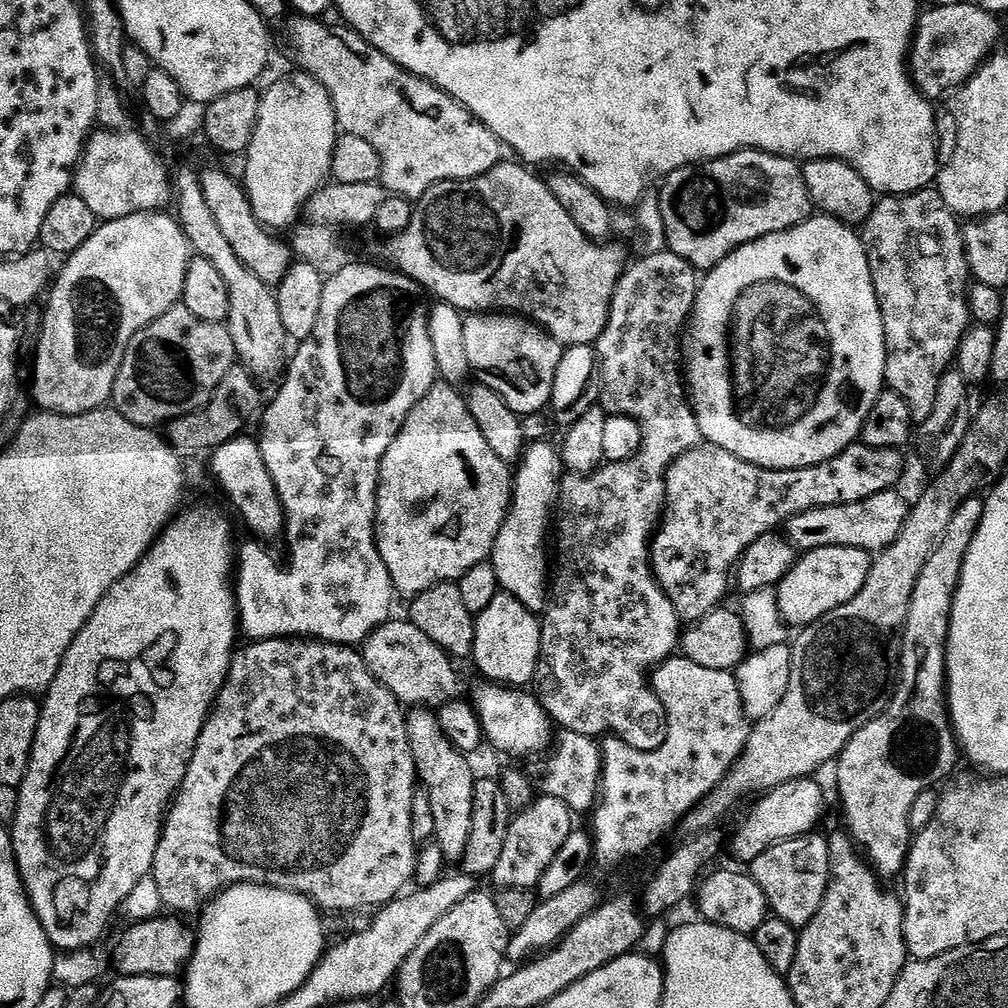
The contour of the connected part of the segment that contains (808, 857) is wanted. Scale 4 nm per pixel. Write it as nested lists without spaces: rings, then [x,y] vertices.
[[[813,830],[804,836],[775,844],[766,850],[766,854],[758,854],[750,866],[751,878],[758,882],[762,894],[766,894],[771,915],[782,918],[782,922],[790,922],[790,926],[797,930],[806,927],[810,918],[818,914],[818,906],[822,906],[822,898],[832,880],[828,836],[819,836],[818,833]]]

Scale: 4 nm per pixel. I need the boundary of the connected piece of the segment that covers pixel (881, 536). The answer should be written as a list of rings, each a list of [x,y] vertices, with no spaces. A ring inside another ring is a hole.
[[[889,490],[874,494],[862,502],[835,504],[825,508],[811,508],[793,516],[786,525],[786,536],[797,549],[813,552],[826,546],[850,546],[880,554],[891,547],[904,528],[910,511],[909,501],[899,496],[899,491]]]

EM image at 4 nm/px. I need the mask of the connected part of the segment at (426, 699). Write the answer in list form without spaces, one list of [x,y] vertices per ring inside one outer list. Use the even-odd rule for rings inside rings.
[[[389,619],[381,628],[375,628],[362,645],[364,661],[374,678],[378,678],[378,682],[382,682],[382,686],[386,686],[386,690],[390,690],[390,694],[397,696],[405,706],[439,706],[457,699],[459,692],[456,691],[460,688],[460,680],[456,677],[455,666],[452,665],[455,664],[453,657],[434,642],[430,642],[430,638],[426,638],[426,634],[422,634],[422,630],[418,630],[418,626],[414,626],[411,620],[396,619]]]

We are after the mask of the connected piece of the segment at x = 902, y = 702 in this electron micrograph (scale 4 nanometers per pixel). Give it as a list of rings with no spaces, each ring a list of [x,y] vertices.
[[[973,498],[964,501],[954,514],[945,536],[937,546],[936,552],[926,562],[914,586],[908,611],[908,626],[904,634],[902,683],[895,700],[892,701],[892,707],[880,719],[871,720],[865,728],[858,730],[858,734],[854,734],[854,738],[840,753],[838,763],[835,765],[836,784],[840,787],[840,800],[844,803],[844,814],[848,818],[847,829],[858,840],[859,838],[862,840],[861,847],[864,846],[868,850],[867,857],[874,865],[875,871],[880,874],[903,873],[908,849],[914,839],[911,820],[912,807],[915,806],[916,799],[927,788],[940,783],[943,785],[957,771],[955,768],[958,737],[952,727],[946,703],[946,645],[952,600],[956,597],[956,588],[960,585],[960,571],[983,513],[984,500]]]

